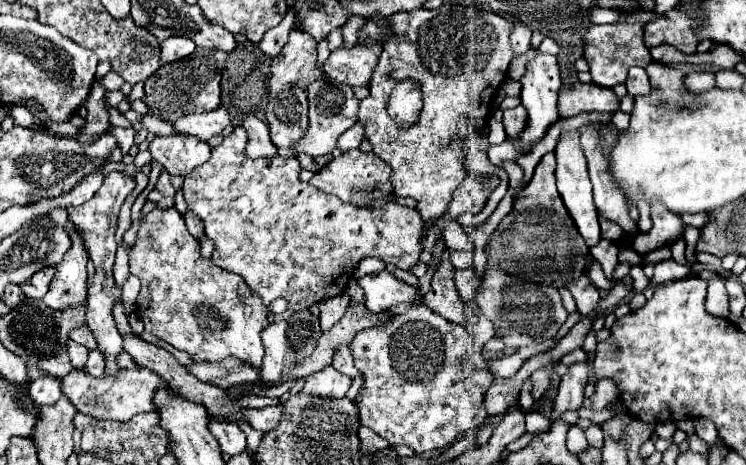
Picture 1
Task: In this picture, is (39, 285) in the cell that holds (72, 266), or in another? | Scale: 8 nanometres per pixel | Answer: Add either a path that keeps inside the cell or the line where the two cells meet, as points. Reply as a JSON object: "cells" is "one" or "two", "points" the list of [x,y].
{"cells":"two","points":[[41,302],[45,298],[45,295],[49,292],[50,286],[52,286],[52,280],[54,274],[56,273],[56,268]]}

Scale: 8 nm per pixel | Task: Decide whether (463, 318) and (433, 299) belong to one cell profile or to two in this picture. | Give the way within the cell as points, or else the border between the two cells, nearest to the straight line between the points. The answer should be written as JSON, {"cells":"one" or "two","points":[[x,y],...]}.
{"cells":"one","points":[[448,310]]}

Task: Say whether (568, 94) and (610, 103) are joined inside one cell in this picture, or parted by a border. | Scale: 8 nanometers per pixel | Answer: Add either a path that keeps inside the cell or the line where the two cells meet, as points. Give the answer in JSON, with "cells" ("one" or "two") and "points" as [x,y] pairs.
{"cells":"one","points":[[589,98]]}

